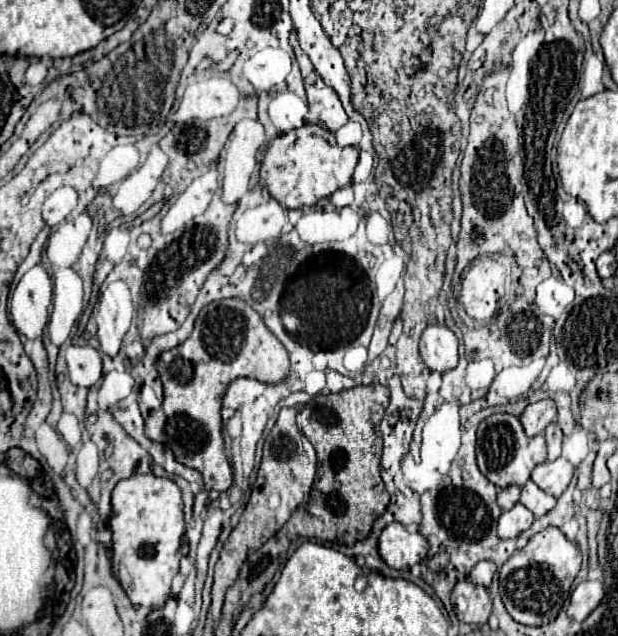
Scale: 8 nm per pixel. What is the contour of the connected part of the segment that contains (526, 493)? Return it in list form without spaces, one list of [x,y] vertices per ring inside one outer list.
[[[528,482],[528,484],[522,488],[520,502],[522,502],[536,518],[548,514],[548,512],[556,506],[556,498],[550,496],[550,494],[546,494],[544,490],[540,490],[534,482]]]

